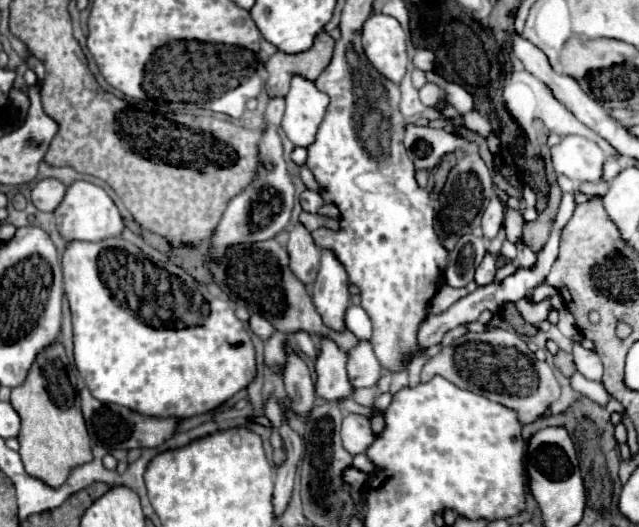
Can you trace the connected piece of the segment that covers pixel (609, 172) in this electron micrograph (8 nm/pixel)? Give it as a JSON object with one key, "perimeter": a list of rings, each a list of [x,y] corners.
{"perimeter":[[[609,158],[609,160],[605,162],[605,168],[603,168],[603,178],[605,178],[605,180],[615,178],[621,170],[623,170],[623,168],[621,168],[619,160],[617,160],[617,158]]]}

